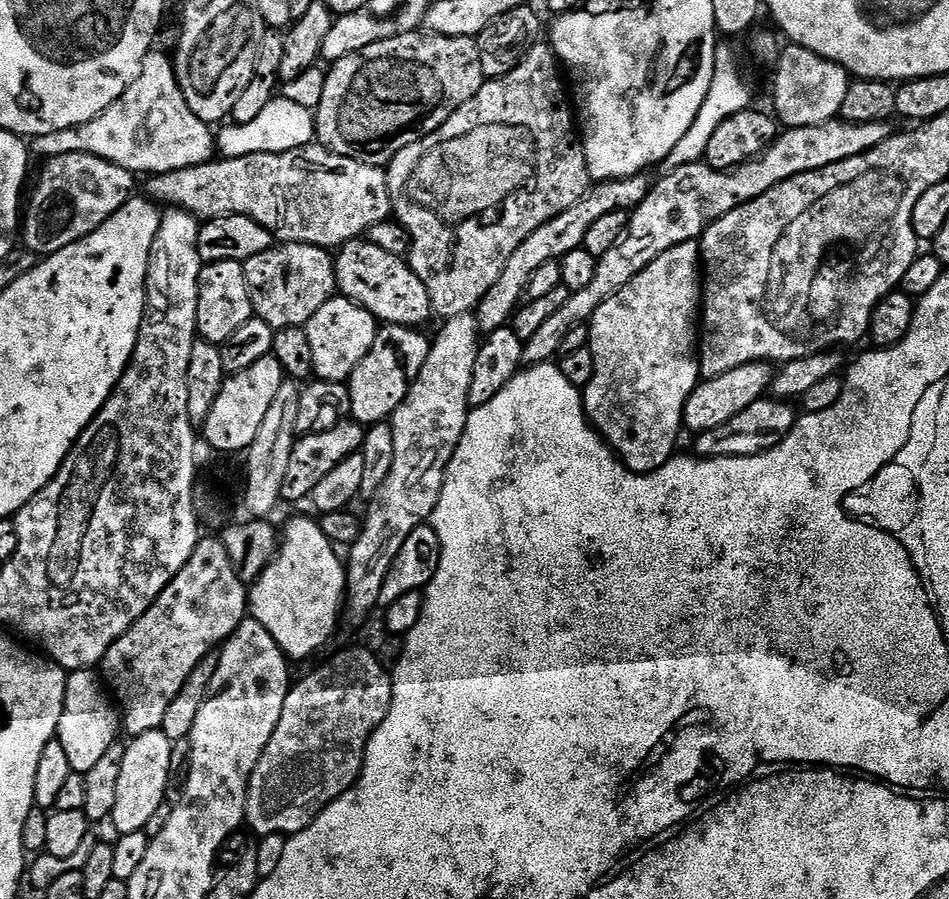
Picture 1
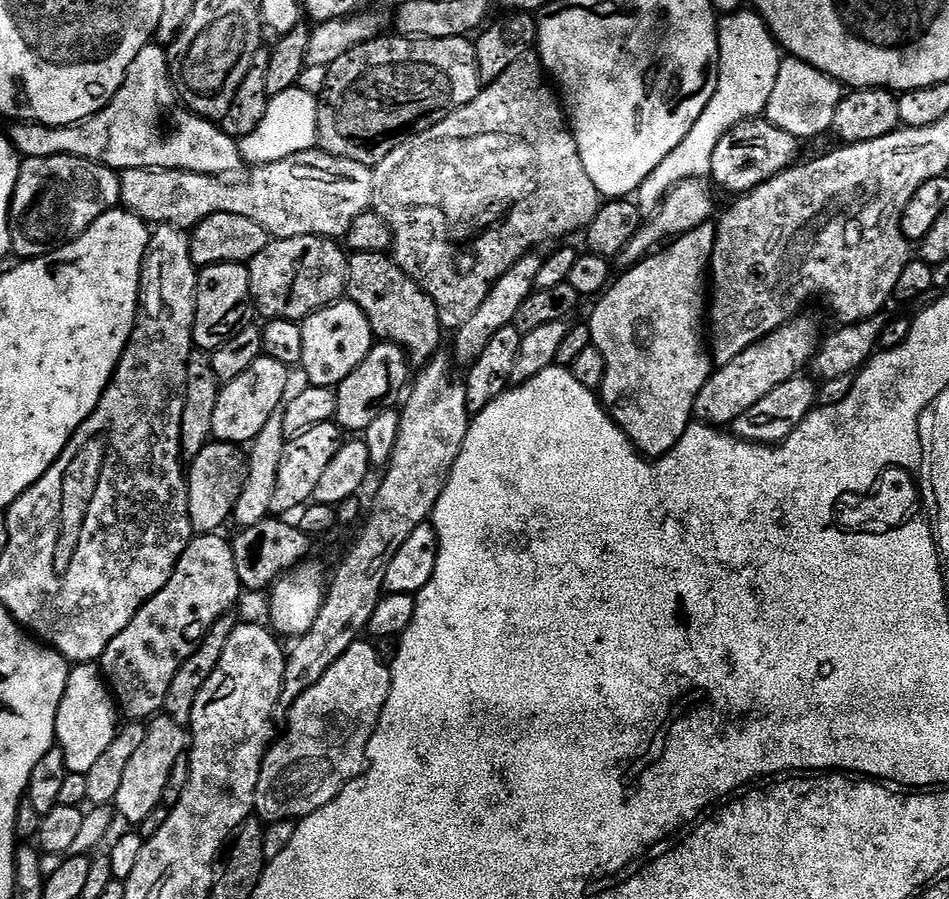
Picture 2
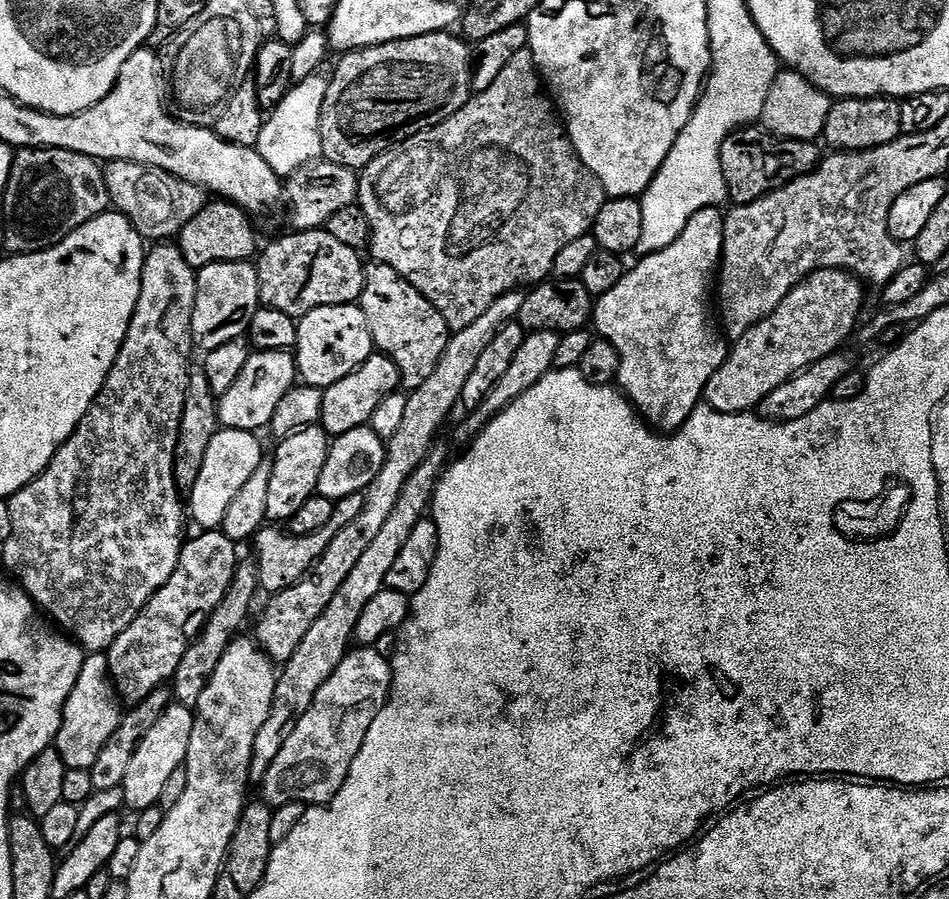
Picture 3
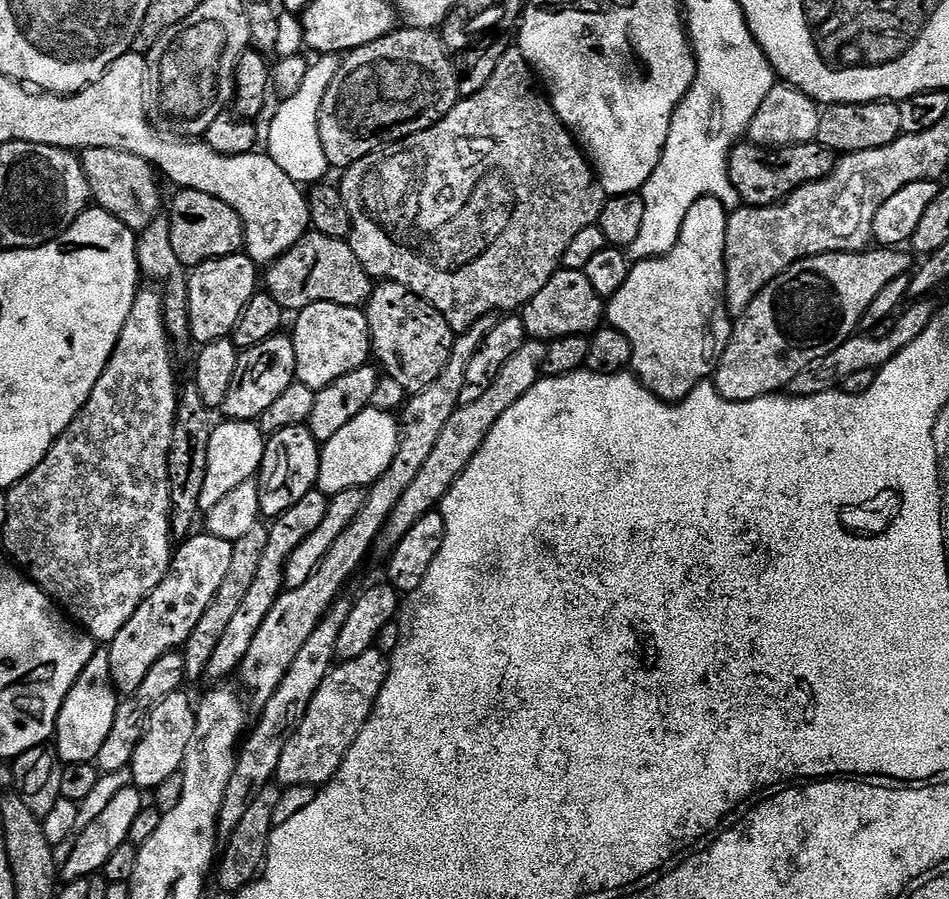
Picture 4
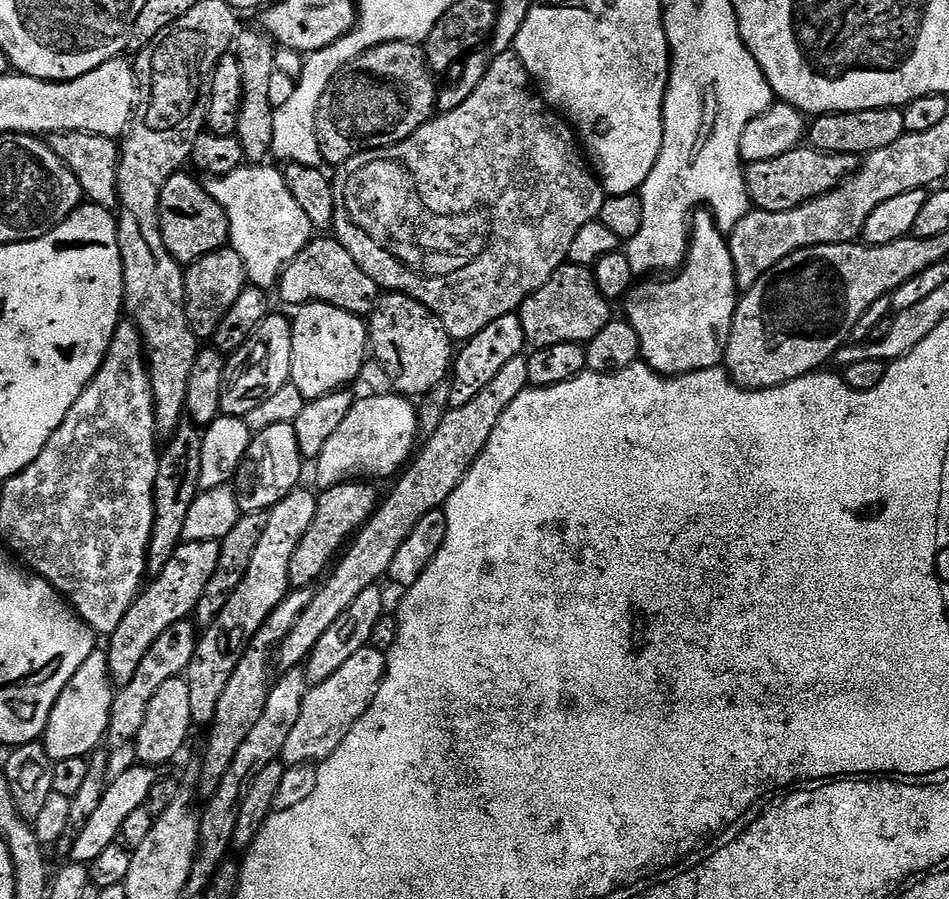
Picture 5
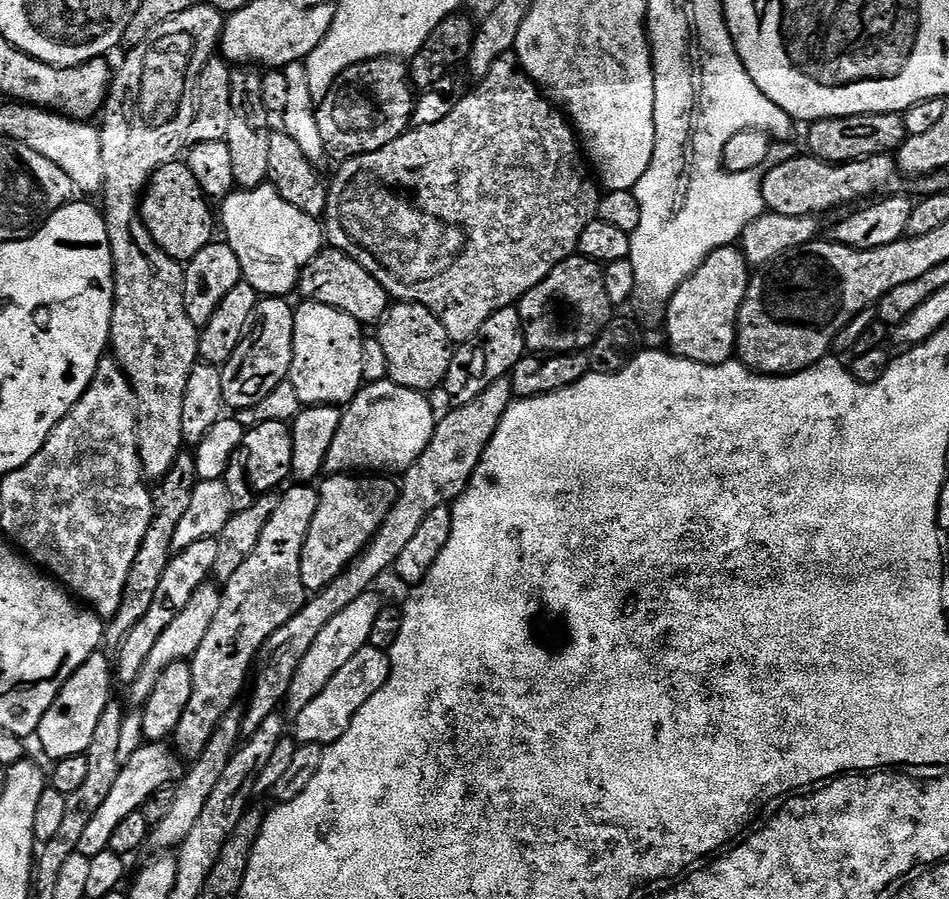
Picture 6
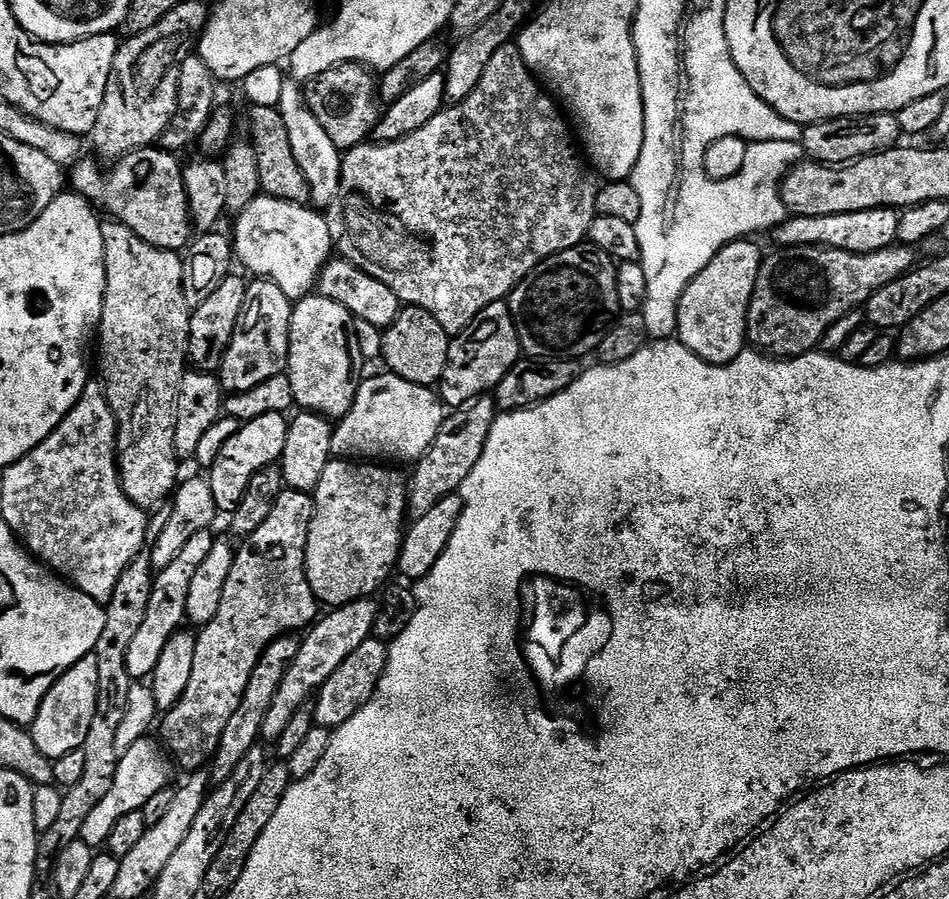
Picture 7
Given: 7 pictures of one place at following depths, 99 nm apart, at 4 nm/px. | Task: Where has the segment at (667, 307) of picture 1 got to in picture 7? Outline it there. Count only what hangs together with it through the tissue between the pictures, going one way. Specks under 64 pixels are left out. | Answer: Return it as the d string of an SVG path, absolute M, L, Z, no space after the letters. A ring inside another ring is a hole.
M745 238L727 244L712 259L710 266L706 266L706 270L699 272L690 282L690 286L686 286L680 299L676 336L681 344L686 345L694 355L705 360L707 364L729 364L746 350L750 298L754 294L754 282L758 282L758 270L762 259L762 251L760 252L758 245L751 244L752 242L751 239Z

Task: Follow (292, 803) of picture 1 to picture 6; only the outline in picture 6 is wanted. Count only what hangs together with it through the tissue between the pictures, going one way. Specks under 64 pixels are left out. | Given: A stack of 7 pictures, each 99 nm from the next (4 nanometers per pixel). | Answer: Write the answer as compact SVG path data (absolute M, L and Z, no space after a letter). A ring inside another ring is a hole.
M369 646L358 650L358 654L354 654L354 658L350 658L350 662L346 662L330 682L326 682L326 690L322 690L322 694L318 694L318 698L314 698L314 702L294 718L295 739L300 744L318 743L323 746L338 742L338 738L350 730L354 714L358 714L358 710L362 710L362 706L366 706L382 686L386 686L391 669L392 662L385 649Z

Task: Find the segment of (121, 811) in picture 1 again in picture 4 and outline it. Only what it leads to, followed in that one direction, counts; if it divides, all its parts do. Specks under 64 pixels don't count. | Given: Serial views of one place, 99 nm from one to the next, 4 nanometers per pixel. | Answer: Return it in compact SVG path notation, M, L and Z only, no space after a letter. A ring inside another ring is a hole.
M181 690L162 698L158 706L150 714L148 727L144 729L142 742L138 742L138 750L134 750L134 758L130 765L132 783L140 790L155 790L170 778L170 774L181 771L186 758L186 746L194 734L196 721L196 704Z

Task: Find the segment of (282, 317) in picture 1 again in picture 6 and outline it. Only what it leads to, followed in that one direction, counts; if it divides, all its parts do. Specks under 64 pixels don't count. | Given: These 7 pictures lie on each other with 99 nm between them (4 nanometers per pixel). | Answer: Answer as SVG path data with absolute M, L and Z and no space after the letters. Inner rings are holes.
M328 246L325 247L302 270L298 285L299 295L304 295L305 301L321 304L322 306L334 306L334 310L342 310L350 314L362 326L379 325L390 307L390 297L387 290L354 258L350 258L344 252Z

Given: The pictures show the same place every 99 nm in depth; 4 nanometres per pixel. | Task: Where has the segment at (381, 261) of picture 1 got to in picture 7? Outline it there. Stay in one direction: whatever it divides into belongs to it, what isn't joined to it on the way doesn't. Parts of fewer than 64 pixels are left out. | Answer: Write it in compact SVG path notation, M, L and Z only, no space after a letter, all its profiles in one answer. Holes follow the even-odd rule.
M401 307L398 318L390 327L383 329L384 355L383 363L388 363L387 371L398 378L406 378L406 382L414 382L423 388L439 385L444 377L448 351L452 345L449 329L421 308Z

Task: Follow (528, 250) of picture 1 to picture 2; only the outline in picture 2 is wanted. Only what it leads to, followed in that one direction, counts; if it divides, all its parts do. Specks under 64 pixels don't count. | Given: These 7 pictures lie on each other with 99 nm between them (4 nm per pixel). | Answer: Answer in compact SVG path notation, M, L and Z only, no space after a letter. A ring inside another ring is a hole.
M539 251L528 252L522 258L518 258L518 262L514 262L514 266L510 266L510 270L506 270L506 274L502 274L502 278L498 278L498 282L494 282L490 294L486 294L486 302L482 302L482 306L478 306L474 315L467 322L462 322L460 328L455 329L454 360L457 365L470 366L473 364L478 358L478 354L482 354L482 350L486 350L490 338L494 338L494 334L498 334L498 330L515 325L516 315L522 302L526 302L526 298L530 298L530 294L537 289L538 270L542 270L543 265L544 256Z

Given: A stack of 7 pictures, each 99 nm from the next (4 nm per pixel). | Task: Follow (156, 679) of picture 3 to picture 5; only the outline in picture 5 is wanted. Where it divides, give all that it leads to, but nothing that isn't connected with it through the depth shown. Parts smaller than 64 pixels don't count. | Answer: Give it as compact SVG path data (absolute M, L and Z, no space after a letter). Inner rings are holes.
M190 540L182 542L178 550L174 550L174 558L166 562L162 574L155 576L141 591L132 603L132 608L126 610L126 618L118 622L118 630L114 630L107 637L108 669L113 685L117 689L125 688L132 681L138 666L142 663L142 658L146 658L146 650L150 650L150 646L154 646L154 642L158 642L158 638L166 630L170 630L170 626L174 626L174 622L187 620L195 613L198 602L204 597L210 578L214 578L214 570L219 568L220 541L218 540L206 542Z

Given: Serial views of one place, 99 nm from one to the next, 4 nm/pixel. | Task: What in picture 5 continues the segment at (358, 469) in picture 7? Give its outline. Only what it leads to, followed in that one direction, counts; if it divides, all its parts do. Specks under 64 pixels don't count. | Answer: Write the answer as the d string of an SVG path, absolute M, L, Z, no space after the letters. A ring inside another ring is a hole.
M349 482L323 489L319 493L318 514L314 514L310 530L306 530L298 550L294 550L294 558L290 558L290 582L293 589L312 588L333 567L345 545L376 512L382 496L368 484L371 483Z

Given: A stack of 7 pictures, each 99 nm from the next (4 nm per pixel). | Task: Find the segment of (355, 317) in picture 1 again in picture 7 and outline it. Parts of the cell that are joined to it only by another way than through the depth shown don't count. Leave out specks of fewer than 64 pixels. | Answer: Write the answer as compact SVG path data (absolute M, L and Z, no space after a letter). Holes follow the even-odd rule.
M309 294L295 301L290 318L288 367L286 374L294 386L295 407L305 412L316 412L333 422L354 406L358 381L361 379L362 357L358 350L356 320L338 302L319 294Z

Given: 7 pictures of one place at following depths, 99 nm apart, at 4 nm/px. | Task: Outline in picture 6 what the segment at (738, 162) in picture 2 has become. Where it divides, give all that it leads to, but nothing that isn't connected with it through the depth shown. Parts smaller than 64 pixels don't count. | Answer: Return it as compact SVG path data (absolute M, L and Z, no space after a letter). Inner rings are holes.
M799 154L781 164L771 165L763 173L762 198L768 212L786 214L786 218L799 216L820 218L823 217L823 212L828 212L831 208L840 208L843 204L855 205L865 198L883 193L888 190L883 188L890 187L895 182L896 176L898 177L898 164L891 155L875 156L845 164L831 164L811 154Z

